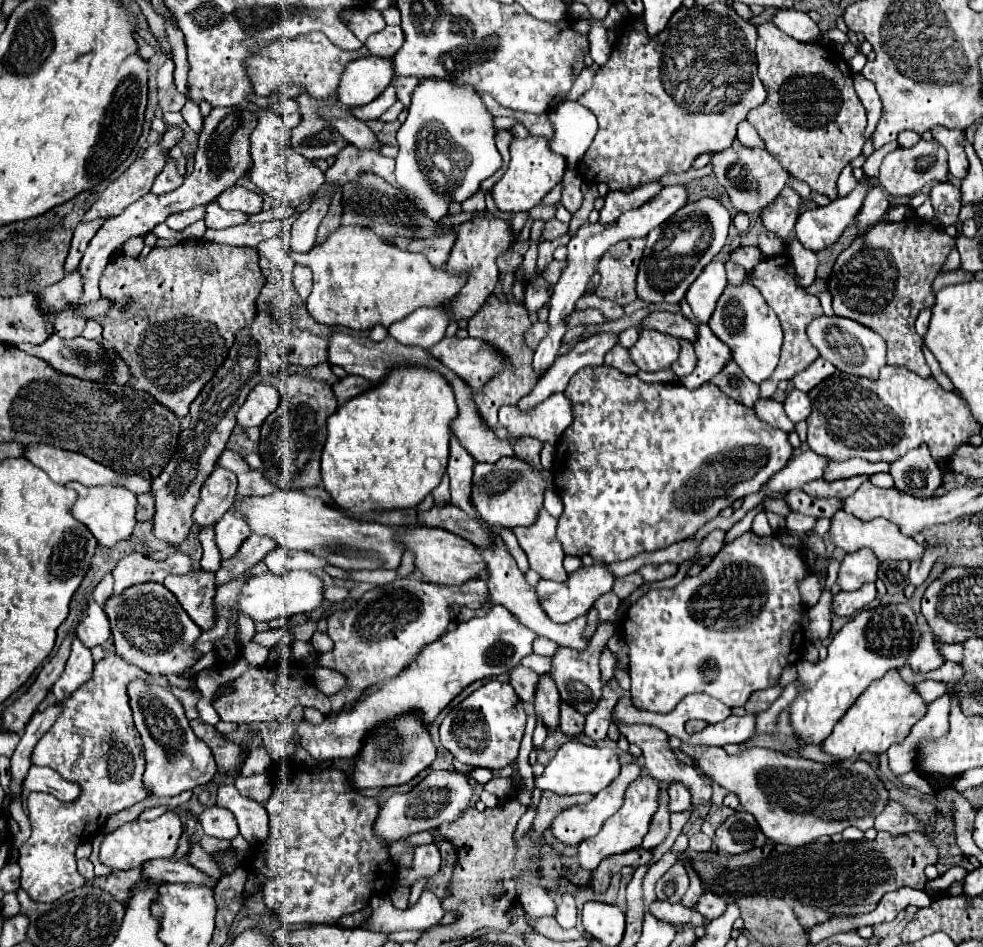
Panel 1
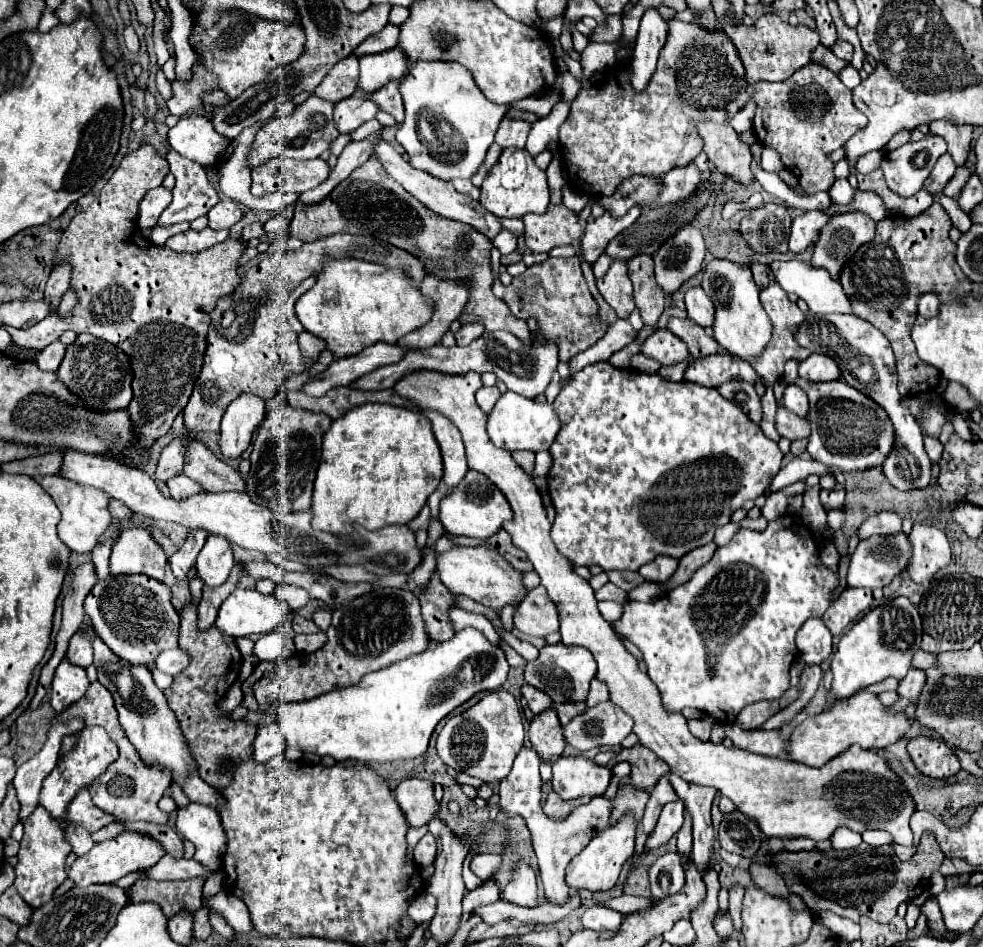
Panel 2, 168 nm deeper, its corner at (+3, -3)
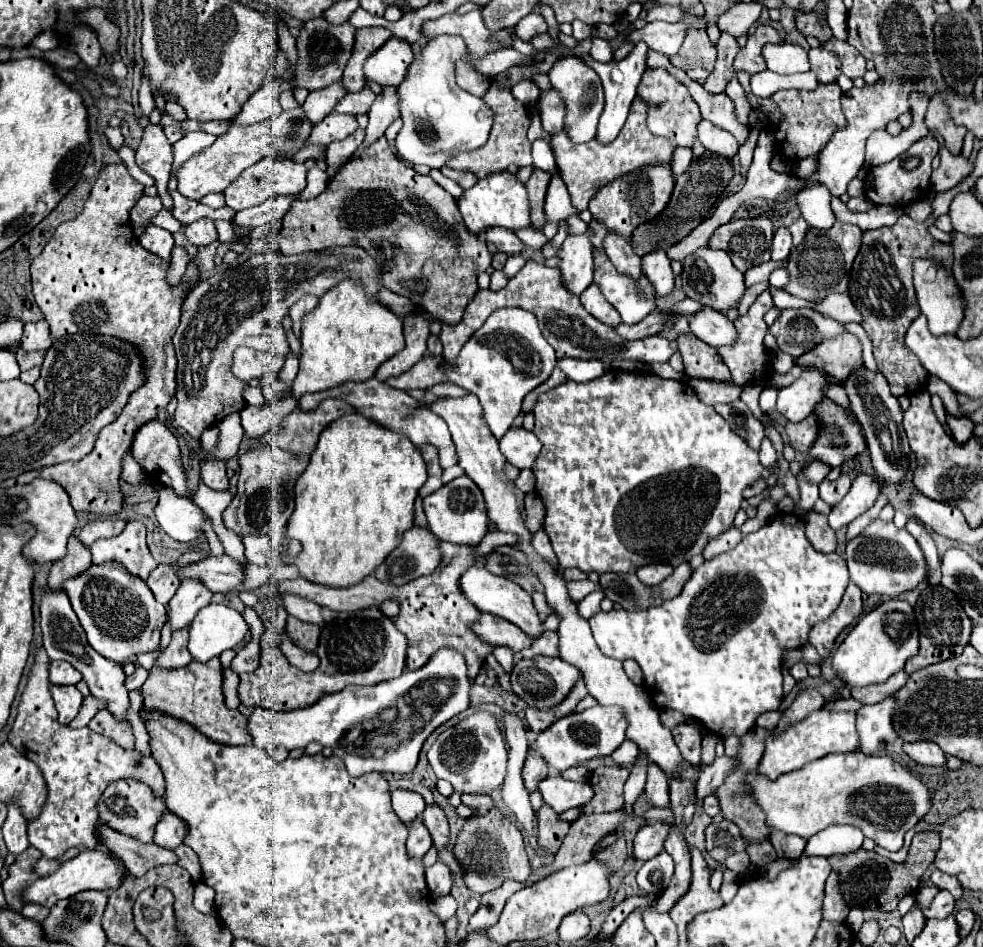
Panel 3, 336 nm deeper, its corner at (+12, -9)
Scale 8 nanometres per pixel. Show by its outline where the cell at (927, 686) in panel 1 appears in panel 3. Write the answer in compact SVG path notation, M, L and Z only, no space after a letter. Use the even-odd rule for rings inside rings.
M842 698L842 700L836 700L836 702L826 702L824 706L822 706L824 710L858 710L858 708L862 708L862 704L860 702L856 702L854 698Z

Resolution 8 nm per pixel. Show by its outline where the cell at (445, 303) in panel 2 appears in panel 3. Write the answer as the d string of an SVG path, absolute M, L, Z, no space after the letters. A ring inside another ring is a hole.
M406 316L404 320L404 338L406 346L402 352L386 360L378 370L376 378L378 380L388 380L392 376L400 376L402 372L410 370L424 354L426 354L426 340L430 336L428 330L428 320L422 320L422 316Z

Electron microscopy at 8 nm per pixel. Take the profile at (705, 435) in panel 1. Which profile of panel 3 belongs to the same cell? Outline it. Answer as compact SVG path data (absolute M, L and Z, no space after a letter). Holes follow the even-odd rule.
M608 370L596 380L590 382L574 382L568 380L544 394L538 396L534 406L534 434L542 442L542 450L538 454L538 462L534 462L534 476L538 480L536 492L544 502L546 518L544 530L554 546L554 552L560 560L560 568L578 568L582 572L636 572L646 564L670 564L678 566L684 560L688 562L692 556L702 554L704 546L726 532L736 512L742 504L742 490L760 480L764 468L758 460L758 452L750 452L750 446L732 432L732 428L714 412L712 406L706 406L698 400L696 392L684 380L664 380L654 372L624 372L624 370Z

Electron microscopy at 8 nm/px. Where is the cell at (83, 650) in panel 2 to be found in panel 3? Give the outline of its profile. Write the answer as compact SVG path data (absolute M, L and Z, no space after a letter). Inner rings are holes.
M52 662L50 664L50 684L54 686L74 686L82 680L80 672L74 670L70 664L66 662Z

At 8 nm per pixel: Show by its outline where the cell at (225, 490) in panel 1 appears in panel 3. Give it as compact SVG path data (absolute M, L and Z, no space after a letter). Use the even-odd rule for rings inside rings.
M158 564L158 568L150 572L146 584L152 590L154 598L166 606L180 586L178 576L174 574L174 564Z

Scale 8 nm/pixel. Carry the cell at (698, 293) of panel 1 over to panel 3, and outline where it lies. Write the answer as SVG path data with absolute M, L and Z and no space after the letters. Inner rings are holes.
M704 308L696 312L694 318L690 320L690 328L694 336L698 336L702 342L714 348L732 346L738 338L734 322L728 316L724 316L722 312L712 310L712 308Z

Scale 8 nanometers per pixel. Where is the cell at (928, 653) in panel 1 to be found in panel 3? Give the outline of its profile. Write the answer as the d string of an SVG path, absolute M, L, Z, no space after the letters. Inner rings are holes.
M886 698L874 706L862 706L856 712L860 752L874 754L874 752L880 752L886 744L892 744L896 740L896 732L890 726L892 708L894 708L894 698Z

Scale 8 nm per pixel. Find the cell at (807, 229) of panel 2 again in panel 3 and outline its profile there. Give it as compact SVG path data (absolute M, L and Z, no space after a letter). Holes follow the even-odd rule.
M780 226L774 232L774 240L772 240L772 260L786 260L790 250L792 250L790 230L786 226Z

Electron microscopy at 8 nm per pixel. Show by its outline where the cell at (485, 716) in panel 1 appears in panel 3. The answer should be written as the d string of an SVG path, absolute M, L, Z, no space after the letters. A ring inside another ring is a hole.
M478 710L464 718L458 726L440 732L432 748L428 750L428 762L438 778L448 780L460 794L490 794L506 776L508 748L496 716L486 710Z

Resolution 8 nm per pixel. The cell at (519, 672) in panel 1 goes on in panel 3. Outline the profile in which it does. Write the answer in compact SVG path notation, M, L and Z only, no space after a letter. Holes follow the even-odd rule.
M526 708L526 722L532 732L542 732L548 726L554 724L554 710L538 710L538 708Z

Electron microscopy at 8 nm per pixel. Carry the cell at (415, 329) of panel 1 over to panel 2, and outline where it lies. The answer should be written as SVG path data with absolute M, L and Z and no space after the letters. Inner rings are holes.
M377 342L355 356L335 360L323 374L317 374L315 378L311 378L311 382L307 382L301 390L311 396L323 396L327 390L335 386L347 386L355 378L361 378L363 374L369 374L371 370L379 366L401 362L401 358L407 352L409 352L409 346L399 346L397 342L395 344Z

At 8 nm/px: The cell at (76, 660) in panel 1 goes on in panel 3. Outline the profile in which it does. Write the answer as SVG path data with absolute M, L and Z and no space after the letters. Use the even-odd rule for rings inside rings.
M66 686L66 688L50 688L56 710L58 710L58 722L60 724L70 724L74 716L78 714L78 708L84 700L80 690L76 686Z

